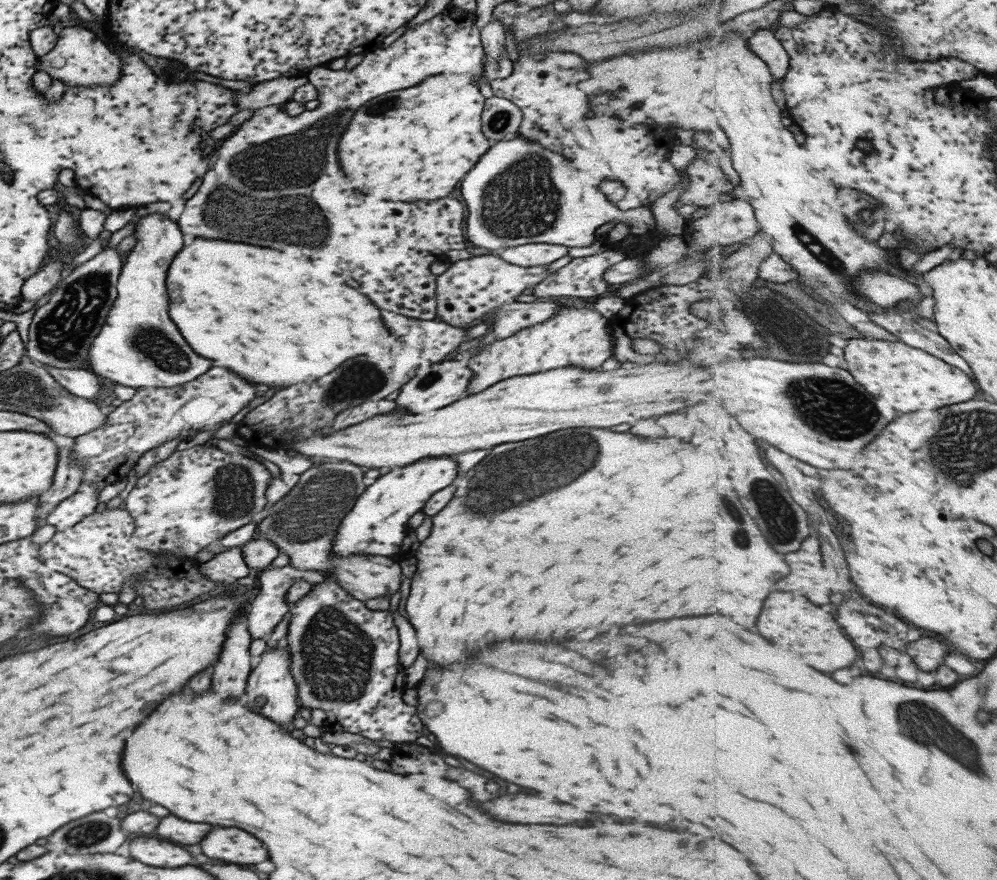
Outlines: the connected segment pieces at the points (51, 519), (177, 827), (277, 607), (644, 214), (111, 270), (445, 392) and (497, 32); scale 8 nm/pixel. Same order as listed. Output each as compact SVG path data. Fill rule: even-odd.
M85 484L65 498L46 517L47 524L56 526L57 531L74 526L84 517L90 516L98 506L97 486L95 484Z
M166 816L156 826L156 836L168 838L180 844L198 844L210 830L212 830L210 824L196 824L176 816Z
M290 564L281 568L271 566L258 575L257 585L252 594L252 600L250 601L250 606L248 606L248 614L246 618L248 632L250 632L253 640L262 639L266 635L270 635L274 632L276 626L284 618L284 614L290 609L285 597L288 589L295 582L300 582L301 580L309 582L312 586L317 584L317 582L324 582L325 576L320 574L320 572L316 573L315 571L294 568Z
M526 138L493 142L491 148L481 156L472 170L464 175L460 184L466 210L468 210L468 216L466 216L468 240L474 246L487 248L493 253L530 243L576 248L576 246L588 246L594 243L596 230L607 222L614 225L618 222L628 224L633 237L644 235L656 226L651 207L641 206L622 211L616 204L606 200L606 196L598 189L598 186L578 182L572 176L574 176L574 164L568 158L542 148L538 142L532 142Z
M117 246L104 248L94 258L74 267L68 278L60 280L56 292L44 306L37 309L29 325L26 356L31 361L56 368L89 369L90 342L98 336L100 328L106 322L108 310L116 300L118 277L123 263L124 258L119 255ZM56 294L66 296L56 300Z
M465 360L440 361L427 368L420 369L414 378L411 378L398 390L398 395L394 397L394 401L398 406L404 406L408 412L424 412L424 410L442 408L467 395L466 392L473 376L475 374Z
M493 18L480 33L485 52L483 76L489 82L508 78L513 71L513 62L505 49L505 26L499 18Z

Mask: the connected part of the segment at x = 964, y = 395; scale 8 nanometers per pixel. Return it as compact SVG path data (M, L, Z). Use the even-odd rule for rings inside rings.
M856 338L846 348L848 368L872 394L886 396L892 400L894 408L900 412L918 410L938 410L950 404L960 404L974 400L978 396L976 382L960 368L944 362L942 358L928 354L926 350L916 350L904 342L884 342L884 340L862 340Z

